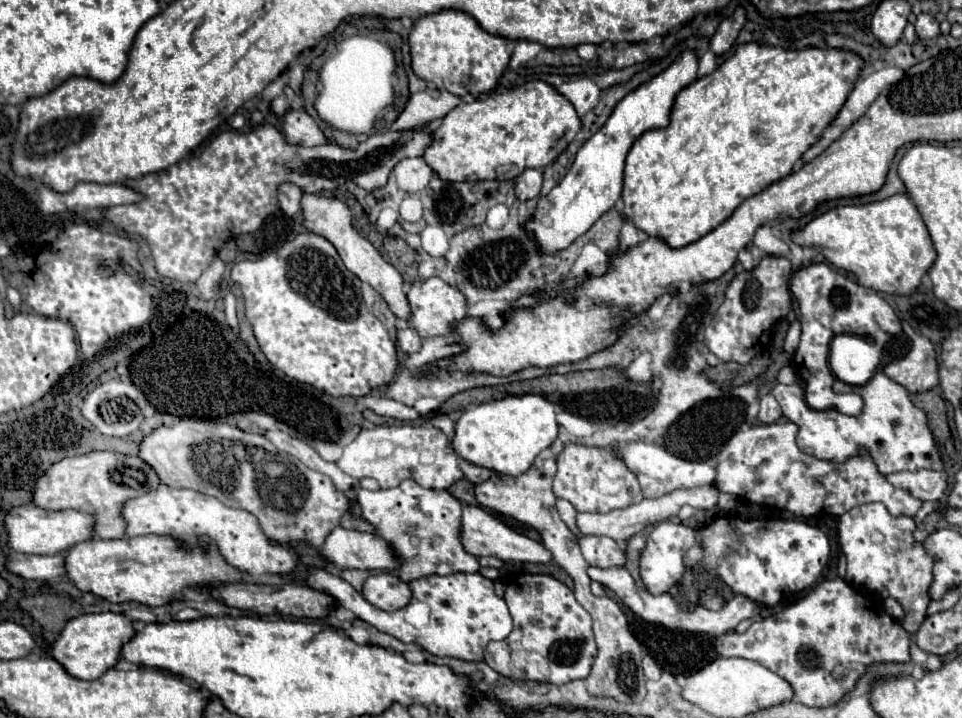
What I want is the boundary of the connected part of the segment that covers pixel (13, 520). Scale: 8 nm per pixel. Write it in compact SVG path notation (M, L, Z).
M21 505L13 507L5 515L5 529L7 529L7 545L17 553L33 553L33 555L57 555L67 551L71 545L91 539L93 517L81 511L45 511L35 505Z

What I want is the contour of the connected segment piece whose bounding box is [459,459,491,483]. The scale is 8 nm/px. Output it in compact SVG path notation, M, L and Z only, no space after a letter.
M459 459L459 467L465 473L465 477L469 481L473 481L473 483L481 483L481 481L489 479L489 475L491 475L489 469L485 469L485 467L473 467L473 463L465 463L465 459Z

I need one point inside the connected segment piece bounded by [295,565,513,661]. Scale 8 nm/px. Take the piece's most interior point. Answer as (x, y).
(455, 616)

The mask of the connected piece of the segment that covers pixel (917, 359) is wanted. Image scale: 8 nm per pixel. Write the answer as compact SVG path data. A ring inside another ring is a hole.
M902 321L902 330L912 339L913 347L901 361L889 363L883 373L901 383L909 393L923 393L939 385L935 349L927 337L918 335L904 322L906 321Z

